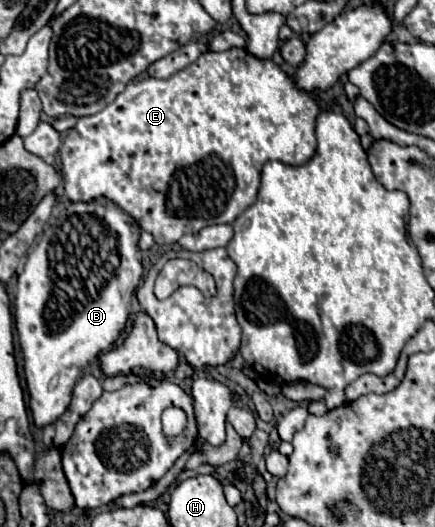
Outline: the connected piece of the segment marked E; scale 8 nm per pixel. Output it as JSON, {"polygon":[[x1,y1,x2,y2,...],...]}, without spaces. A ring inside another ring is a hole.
{"polygon":[[237,47,229,49,229,51,223,51,223,53,207,51,195,63,187,65,185,69,171,75,169,79,145,77,141,81,129,83,125,87,125,91,121,95,117,95,117,99,113,103,109,103,109,107,101,109,95,115,87,115,87,117,77,119,77,125,73,129,69,129,65,141,59,149,61,165,65,165,65,171,63,171,65,195,71,201,91,201,91,199,97,199,97,197,107,197,107,199,115,201,123,211,127,211,141,225,143,231,153,233,157,245,171,245,171,243,179,241,183,235,197,233,203,227,219,225,219,223,233,223,233,219,237,219,237,215,241,215,247,207,251,207,255,203,257,191,259,191,261,167,267,161,281,161,281,163,287,163,287,165,307,163,317,151,317,141,315,141,317,115,319,115,317,101,307,91,297,89,295,81,287,73,283,73,281,67,277,63,273,63,271,59,257,59,249,51,237,49],[275,97,281,97,281,111,279,111,277,105,273,105],[271,115,277,115,277,119,273,121]]}

